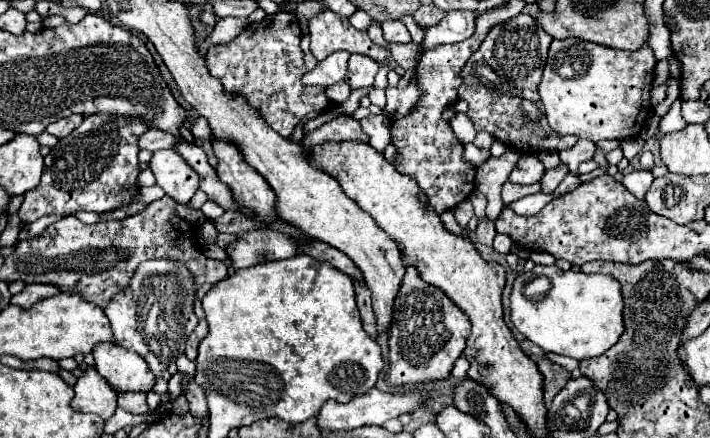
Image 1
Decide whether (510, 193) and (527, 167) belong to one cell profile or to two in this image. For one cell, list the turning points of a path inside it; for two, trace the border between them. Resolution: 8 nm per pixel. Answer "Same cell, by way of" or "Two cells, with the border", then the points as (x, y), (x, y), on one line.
Two cells, with the border (508, 180), (512, 181), (513, 183), (518, 183), (521, 185), (532, 185), (533, 183), (540, 182)

